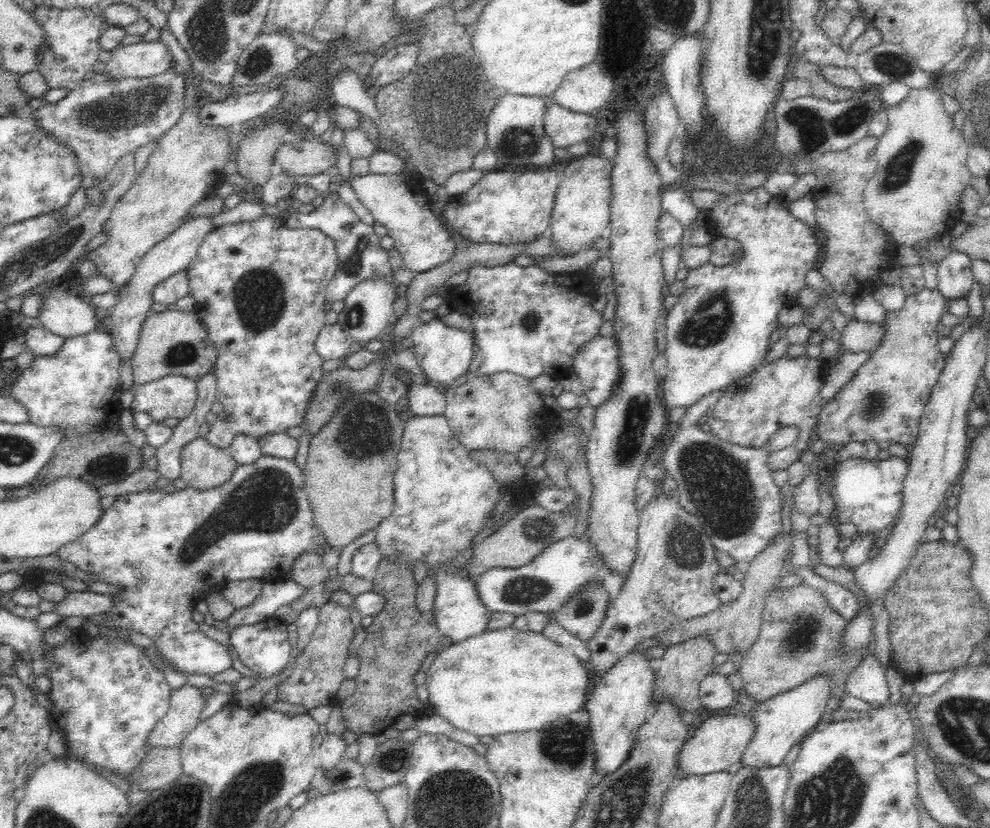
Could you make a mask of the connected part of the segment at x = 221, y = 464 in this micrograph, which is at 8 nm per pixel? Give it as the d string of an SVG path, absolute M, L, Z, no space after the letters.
M200 436L180 453L182 481L196 490L210 490L225 484L239 466L226 449L216 447Z

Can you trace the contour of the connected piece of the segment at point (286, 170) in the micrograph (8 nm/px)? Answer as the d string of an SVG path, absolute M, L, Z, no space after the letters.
M304 137L298 142L287 142L280 146L272 158L274 164L279 164L282 173L290 176L312 176L320 174L336 162L336 154L332 153L330 145L324 145L320 140Z

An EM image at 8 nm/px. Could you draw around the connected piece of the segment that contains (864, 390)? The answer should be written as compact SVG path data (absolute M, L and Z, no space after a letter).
M922 289L905 298L904 306L886 315L884 334L880 344L871 351L869 359L853 374L852 378L827 401L822 408L815 427L818 437L837 449L854 442L883 441L898 446L914 445L919 436L919 423L930 394L940 372L944 368L946 354L938 347L936 328L943 312L947 309L947 298L936 289Z

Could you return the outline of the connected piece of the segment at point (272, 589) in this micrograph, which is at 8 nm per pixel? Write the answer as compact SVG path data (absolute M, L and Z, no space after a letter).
M292 579L262 583L260 594L250 606L236 609L227 621L216 621L215 628L231 632L240 624L256 624L274 615L281 606L298 600L306 591L294 586Z

